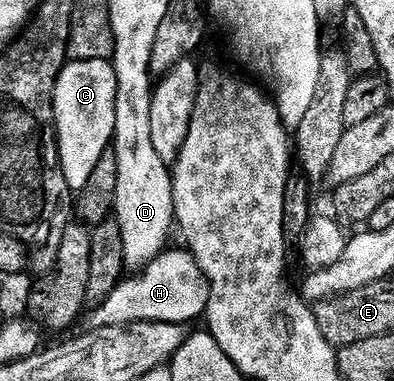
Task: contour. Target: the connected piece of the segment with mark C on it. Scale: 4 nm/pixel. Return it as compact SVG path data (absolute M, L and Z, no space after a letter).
M74 59L63 64L60 76L57 78L56 92L53 93L54 143L60 149L60 168L66 177L66 185L74 193L79 193L86 185L94 167L98 165L98 159L102 156L102 151L112 142L114 121L117 119L117 93L116 69L109 60L78 61Z

